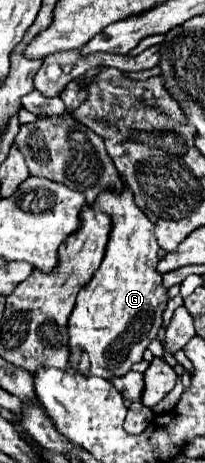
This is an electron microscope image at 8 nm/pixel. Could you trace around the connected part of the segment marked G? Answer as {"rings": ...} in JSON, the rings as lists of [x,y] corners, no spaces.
{"rings":[[[126,187],[120,195],[106,191],[96,199],[94,207],[108,213],[114,227],[104,261],[92,281],[80,289],[68,321],[70,365],[76,369],[80,357],[86,353],[90,357],[90,375],[110,381],[126,375],[132,365],[142,361],[150,341],[158,335],[168,293],[162,285],[162,275],[156,271],[160,247],[152,221],[138,209],[132,193]]]}

